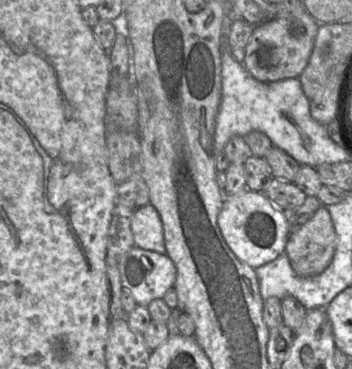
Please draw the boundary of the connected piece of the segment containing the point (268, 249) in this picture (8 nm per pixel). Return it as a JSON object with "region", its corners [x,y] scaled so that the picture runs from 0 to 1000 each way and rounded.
{"region":[[[702,509],[685,523],[653,523],[636,539],[616,588],[622,623],[665,691],[719,729],[753,718],[801,686],[824,634],[807,580],[753,526]]]}

